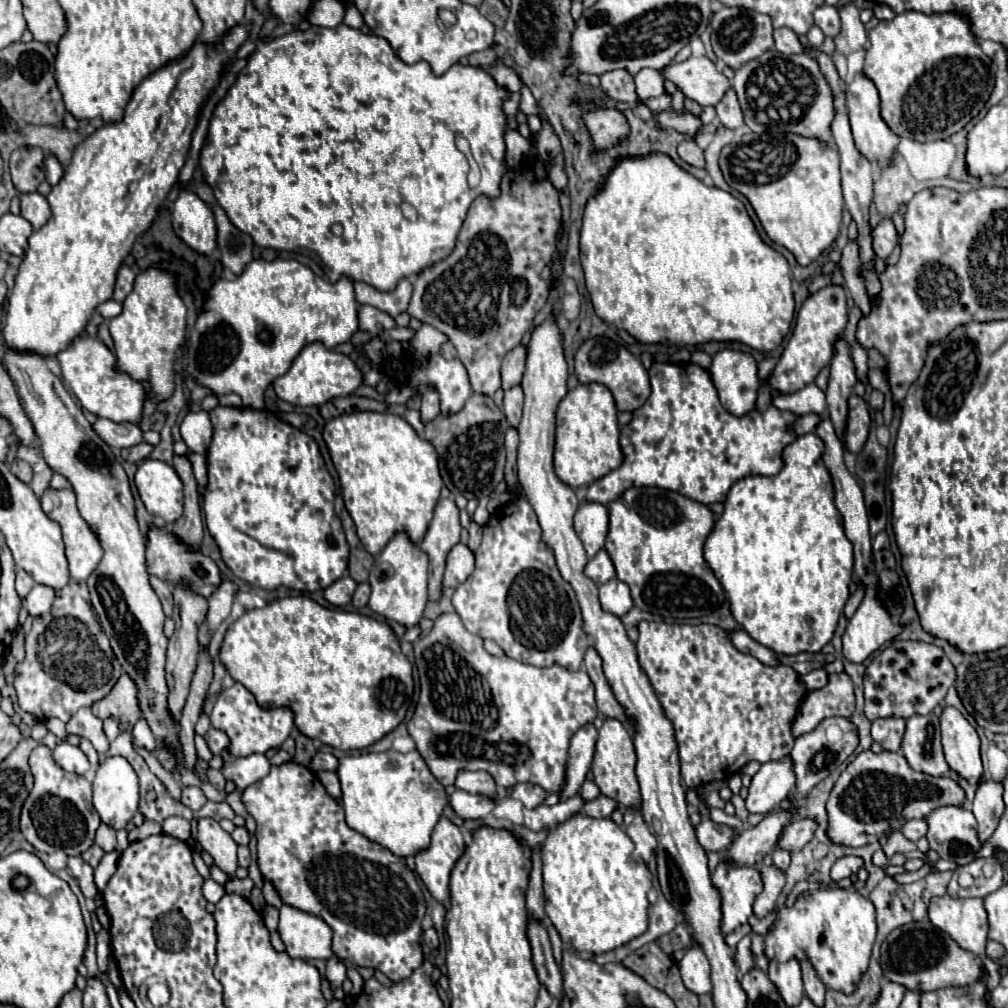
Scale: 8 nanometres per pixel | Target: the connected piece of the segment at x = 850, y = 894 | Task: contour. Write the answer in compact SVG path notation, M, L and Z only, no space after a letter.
M830 887L830 889L804 891L798 895L798 899L792 907L784 905L774 911L776 911L776 919L772 921L772 925L768 927L768 931L764 935L764 955L768 959L780 961L780 963L790 961L792 957L798 961L808 959L812 963L812 967L816 969L816 975L820 977L820 981L824 981L824 985L828 989L836 989L846 995L854 993L860 977L868 969L872 947L876 941L876 909L874 909L872 901L862 897L858 891Z

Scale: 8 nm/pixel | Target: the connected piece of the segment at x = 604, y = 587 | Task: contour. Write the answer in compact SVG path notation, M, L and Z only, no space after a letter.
M610 579L606 583L602 583L598 587L600 591L600 605L606 613L612 615L626 615L632 607L632 597L630 597L630 589L626 583L618 581L618 579Z

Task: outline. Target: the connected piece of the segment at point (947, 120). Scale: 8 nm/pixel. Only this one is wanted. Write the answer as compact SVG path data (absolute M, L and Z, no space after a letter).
M906 11L896 15L892 21L880 21L868 33L868 39L870 47L866 49L862 73L876 85L880 93L882 119L898 137L908 137L920 143L946 139L968 125L992 93L994 79L988 79L992 59L976 45L968 19L956 13L924 15L918 11Z

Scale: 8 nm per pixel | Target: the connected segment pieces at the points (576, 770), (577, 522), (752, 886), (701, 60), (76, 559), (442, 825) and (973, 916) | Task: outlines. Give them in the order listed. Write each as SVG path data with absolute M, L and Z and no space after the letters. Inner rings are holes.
M590 723L582 727L572 739L570 739L570 751L568 751L568 763L566 763L566 783L560 791L560 801L566 801L568 797L574 797L590 769L594 745L596 745L596 727Z
M582 503L574 517L574 529L586 549L588 559L592 559L602 547L608 533L608 509L600 503Z
M720 863L714 871L712 883L720 893L722 933L728 935L744 925L752 915L752 903L762 891L762 879L756 867L736 867Z
M688 57L682 63L666 67L664 77L670 79L686 99L706 105L716 105L730 89L730 81L714 67L708 57Z
M48 487L44 491L44 495L40 497L40 503L42 503L44 513L48 517L52 517L54 521L58 521L62 527L62 535L64 535L64 543L66 543L66 557L68 557L68 565L70 565L70 577L76 581L88 579L90 573L98 567L104 551L100 547L100 541L98 541L94 529L80 517L78 507L76 507L76 495L72 493L72 487L64 487L64 489Z
M442 817L434 827L430 847L416 855L416 873L438 903L448 905L450 901L450 871L462 857L464 849L466 843L460 829Z
M950 895L934 897L930 901L928 913L930 913L930 921L938 929L942 929L944 933L948 933L962 949L980 955L980 959L982 959L988 972L987 988L989 991L994 990L1000 983L1001 967L998 962L989 960L985 955L986 935L988 935L988 915L986 915L986 909L984 909L984 899L980 899L980 897L976 897L976 899L952 899Z

